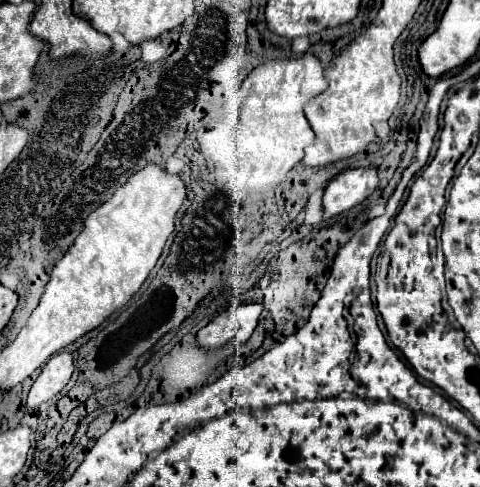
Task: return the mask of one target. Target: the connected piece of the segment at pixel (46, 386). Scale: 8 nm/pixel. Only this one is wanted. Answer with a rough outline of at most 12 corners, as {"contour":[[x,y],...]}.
{"contour":[[55,354],[29,390],[27,406],[51,400],[73,374],[73,356]]}

